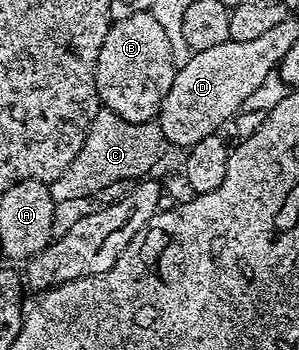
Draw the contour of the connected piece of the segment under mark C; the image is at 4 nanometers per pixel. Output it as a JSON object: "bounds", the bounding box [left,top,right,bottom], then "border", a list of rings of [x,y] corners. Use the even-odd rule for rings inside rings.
{"bounds":[49,108,168,202],"border":[[[99,108],[98,114],[86,132],[84,147],[80,155],[68,163],[68,171],[60,179],[49,182],[50,194],[54,202],[64,199],[97,198],[98,192],[116,179],[142,179],[149,169],[154,169],[168,152],[164,131],[153,120],[142,123],[125,122],[112,111]]]}

